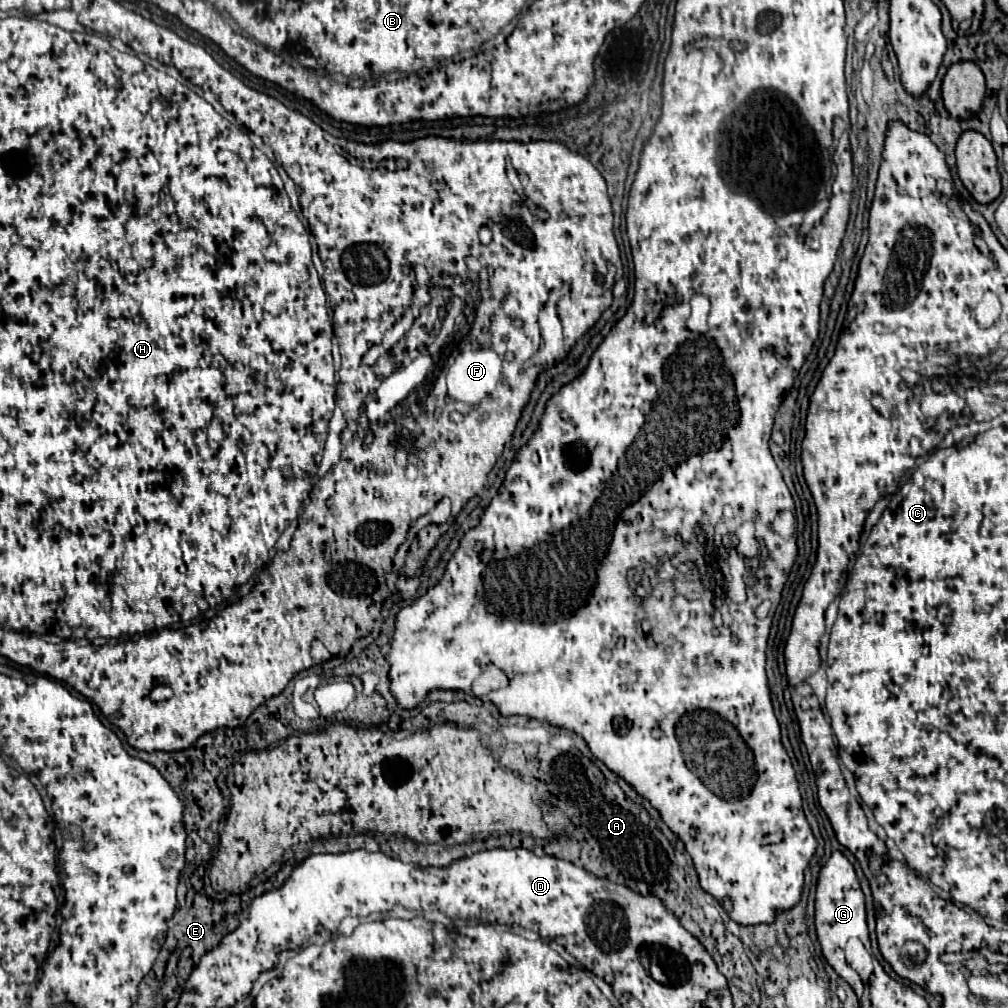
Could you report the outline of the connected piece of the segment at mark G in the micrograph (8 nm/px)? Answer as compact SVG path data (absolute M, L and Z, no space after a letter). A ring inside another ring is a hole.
M833 852L831 858L827 860L827 864L819 872L817 896L815 896L815 928L817 928L817 938L819 938L819 944L823 948L827 962L861 996L863 982L861 982L859 974L847 964L843 948L849 938L859 938L867 948L871 946L867 920L865 920L865 896L859 888L859 880L855 876L853 864L841 852Z

